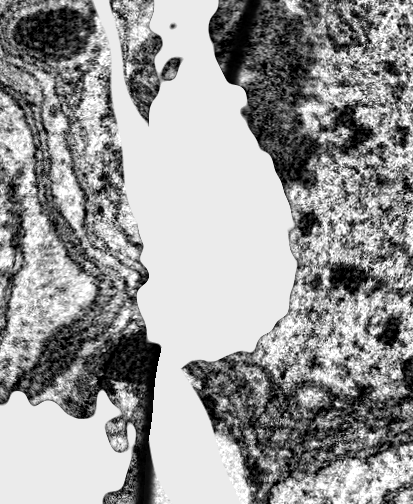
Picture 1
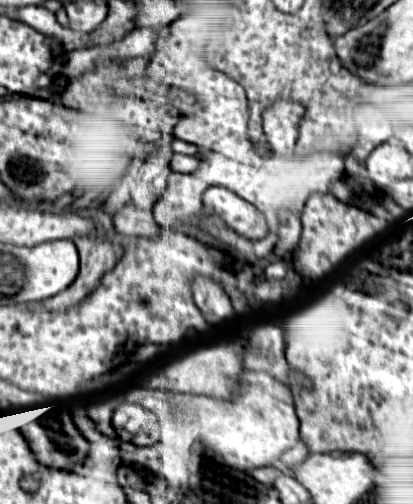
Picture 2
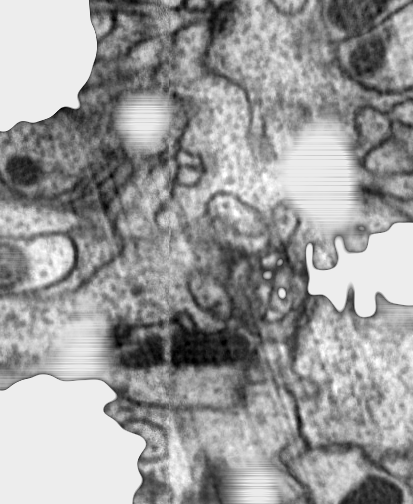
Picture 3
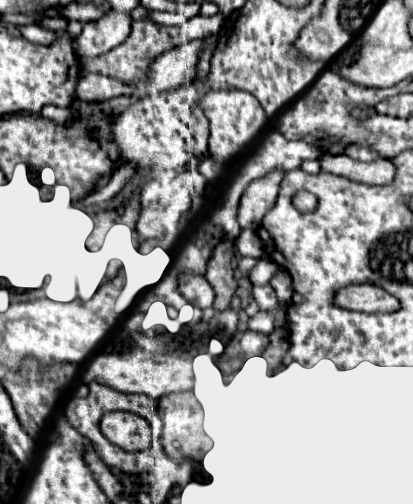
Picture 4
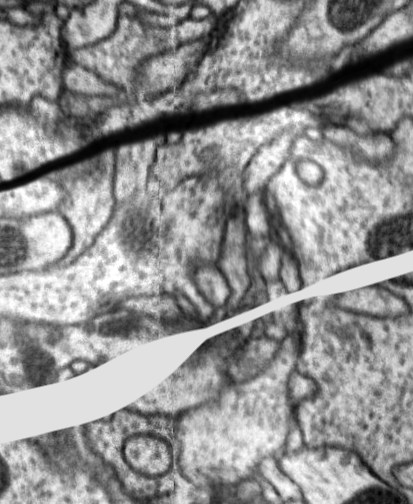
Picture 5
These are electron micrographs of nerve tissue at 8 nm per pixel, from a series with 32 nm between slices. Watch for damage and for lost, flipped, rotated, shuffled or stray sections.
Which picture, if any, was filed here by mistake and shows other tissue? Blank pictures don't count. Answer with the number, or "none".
1

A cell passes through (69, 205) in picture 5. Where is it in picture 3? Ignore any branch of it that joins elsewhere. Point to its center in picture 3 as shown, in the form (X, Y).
(101, 246)

